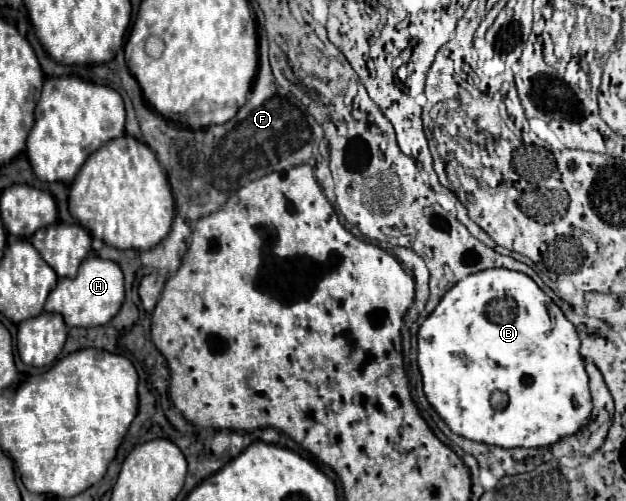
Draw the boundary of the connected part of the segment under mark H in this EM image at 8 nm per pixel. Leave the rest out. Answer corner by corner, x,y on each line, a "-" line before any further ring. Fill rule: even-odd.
89,256
83,260
77,278
59,278
55,290
45,302
45,312
59,312
67,328
95,328
105,326
121,310
125,302
123,272
113,260

